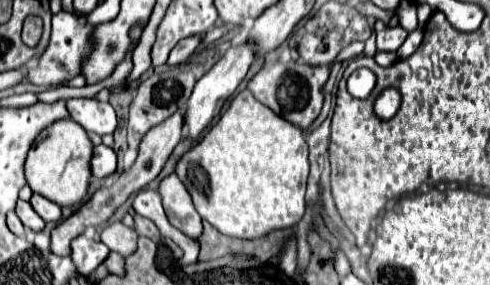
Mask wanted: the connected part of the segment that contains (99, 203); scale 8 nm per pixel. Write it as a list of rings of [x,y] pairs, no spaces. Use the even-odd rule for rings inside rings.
[[[174,112],[174,114],[172,114],[168,120],[164,120],[160,126],[154,126],[152,130],[148,130],[148,132],[144,134],[144,138],[140,140],[136,162],[134,162],[128,170],[124,170],[124,172],[120,174],[120,178],[118,178],[112,186],[108,186],[108,188],[106,188],[106,186],[98,188],[98,190],[90,196],[90,200],[84,202],[70,218],[62,220],[58,226],[52,228],[50,250],[52,250],[56,256],[70,256],[70,242],[72,242],[78,234],[82,234],[88,226],[100,226],[100,224],[104,224],[120,204],[124,204],[132,194],[136,194],[136,192],[142,190],[150,180],[154,180],[154,178],[160,174],[160,170],[162,170],[164,162],[168,160],[168,156],[172,154],[174,146],[180,142],[180,138],[182,138],[182,128],[184,128],[184,114],[182,114],[182,112]]]

